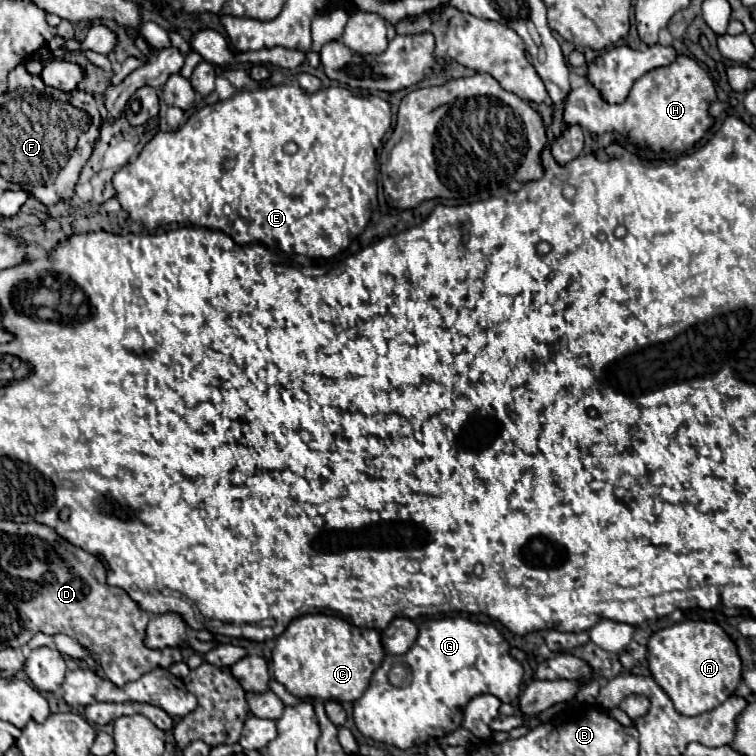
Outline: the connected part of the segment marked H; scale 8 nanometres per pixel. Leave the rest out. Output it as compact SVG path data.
M677 56L671 66L657 68L635 82L631 94L621 104L607 104L599 92L587 82L587 78L569 74L571 90L565 98L565 124L585 126L593 134L603 132L627 132L629 140L635 144L645 144L651 150L675 150L683 152L705 136L713 126L713 118L707 108L717 100L713 80L707 72L691 58Z

